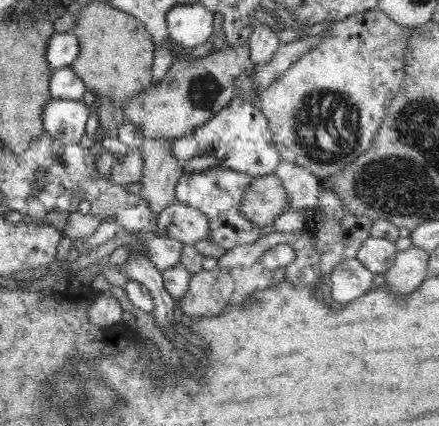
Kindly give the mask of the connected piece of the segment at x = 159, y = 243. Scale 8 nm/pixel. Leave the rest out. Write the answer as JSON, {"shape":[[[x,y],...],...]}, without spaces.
{"shape":[[[150,236],[145,239],[143,253],[155,263],[157,269],[161,272],[173,268],[180,263],[181,250],[186,245],[183,242],[173,238],[162,236]]]}

